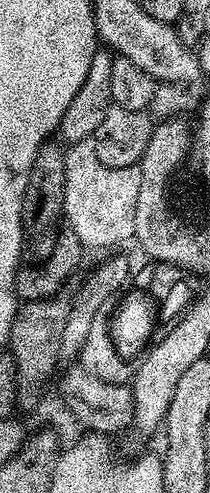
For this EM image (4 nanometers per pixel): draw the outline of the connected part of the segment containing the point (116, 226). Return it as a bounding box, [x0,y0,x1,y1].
[63,140,140,249]

